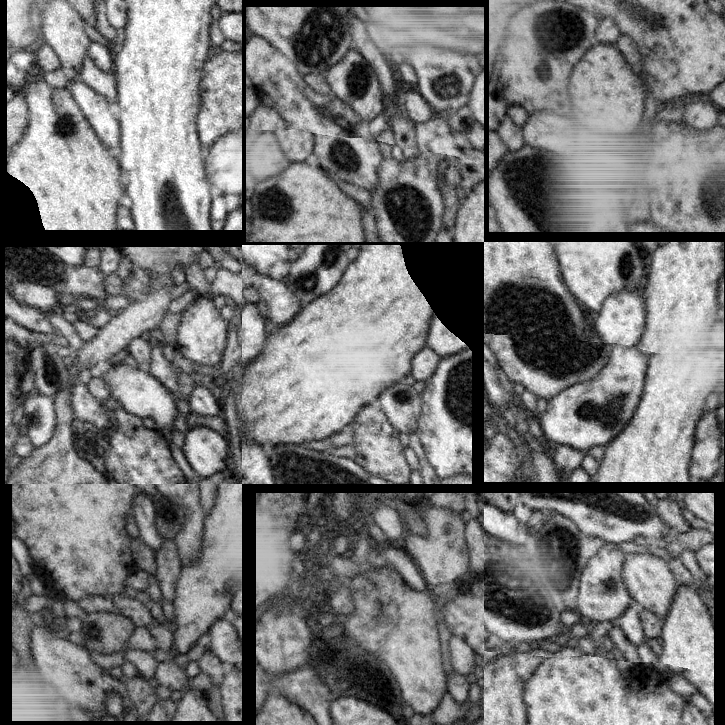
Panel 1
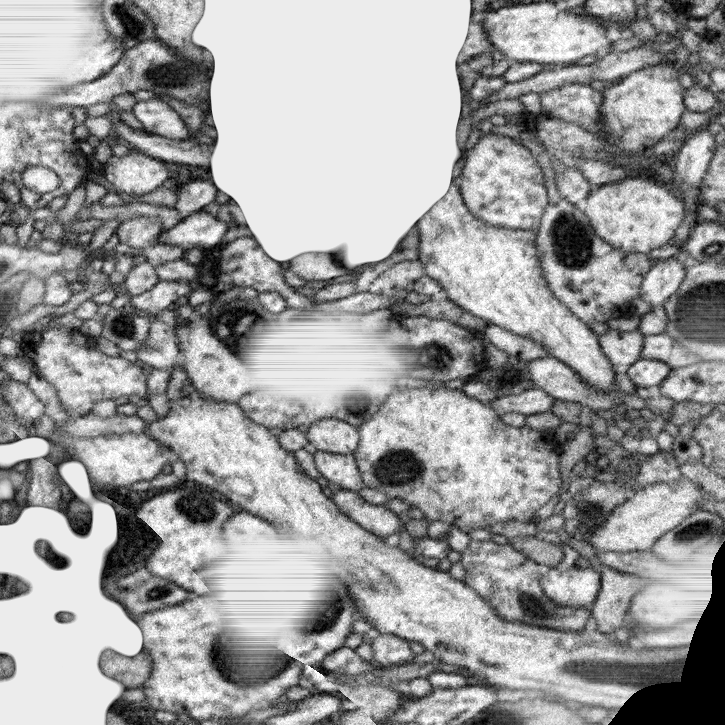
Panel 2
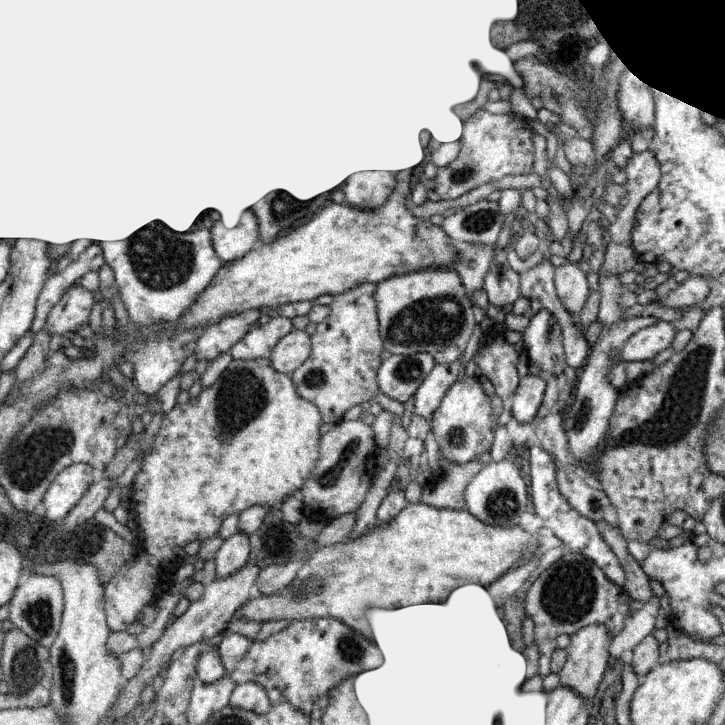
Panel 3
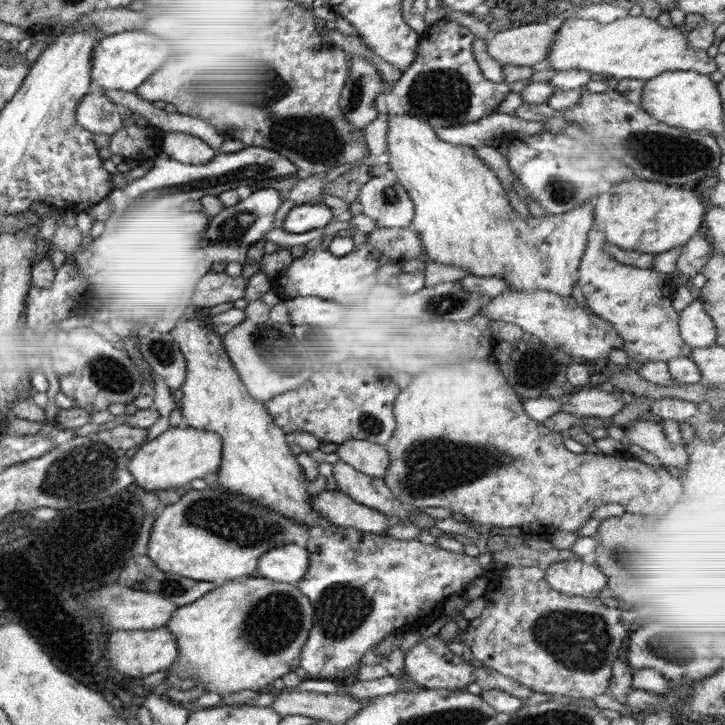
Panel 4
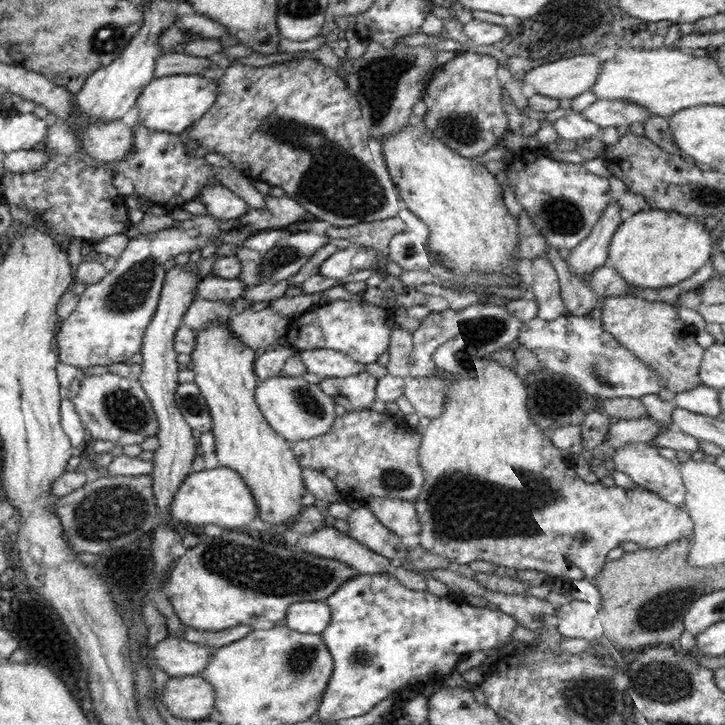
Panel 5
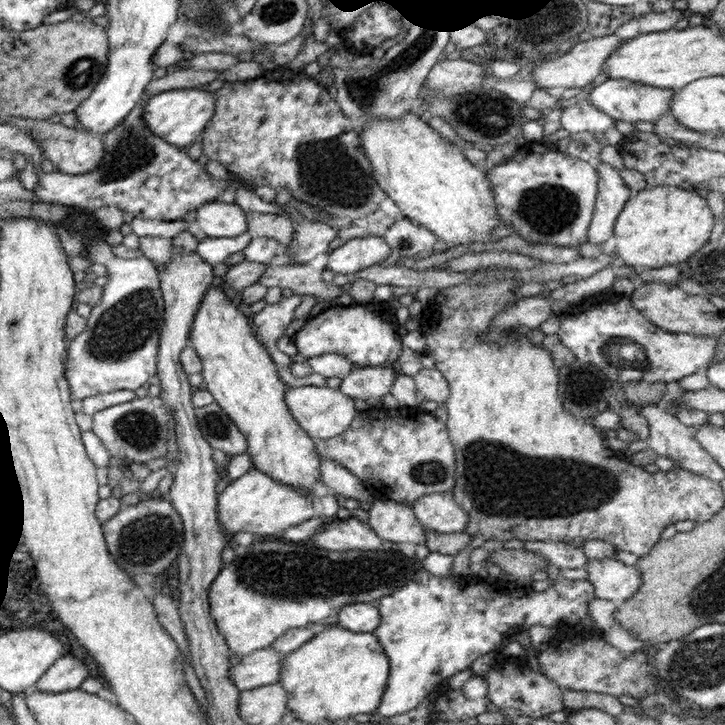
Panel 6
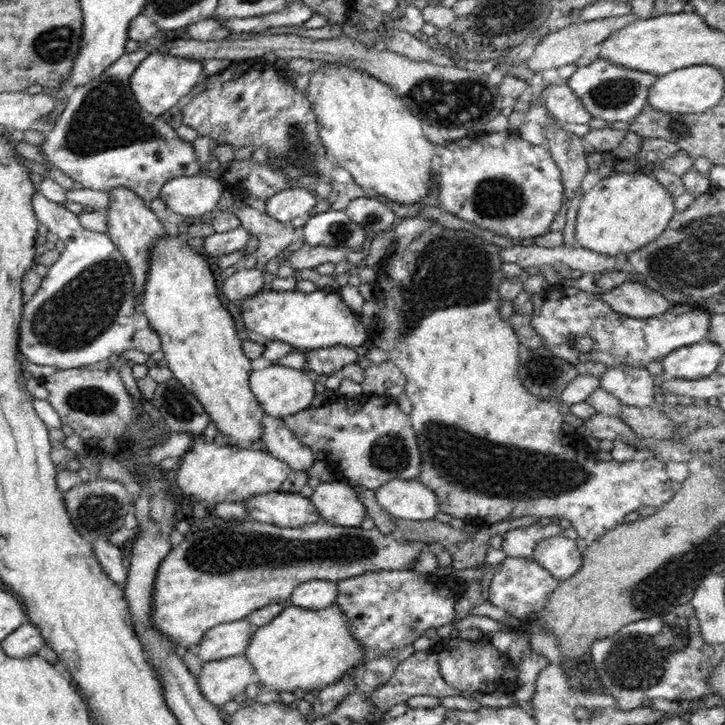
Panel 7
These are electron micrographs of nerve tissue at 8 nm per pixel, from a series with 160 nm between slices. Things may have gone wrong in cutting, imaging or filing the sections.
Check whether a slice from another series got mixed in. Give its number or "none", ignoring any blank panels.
none

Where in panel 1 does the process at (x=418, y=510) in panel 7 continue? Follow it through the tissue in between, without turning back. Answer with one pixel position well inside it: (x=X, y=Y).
(x=295, y=138)

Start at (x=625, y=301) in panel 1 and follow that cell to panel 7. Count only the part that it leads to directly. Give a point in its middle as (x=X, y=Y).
(x=313, y=595)

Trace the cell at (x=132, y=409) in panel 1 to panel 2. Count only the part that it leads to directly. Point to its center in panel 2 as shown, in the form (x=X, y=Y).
(x=202, y=230)

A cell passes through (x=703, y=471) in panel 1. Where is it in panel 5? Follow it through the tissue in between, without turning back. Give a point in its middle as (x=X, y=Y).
(x=328, y=542)

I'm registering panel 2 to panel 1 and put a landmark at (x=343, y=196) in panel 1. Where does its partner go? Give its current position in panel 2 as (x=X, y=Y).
(x=399, y=409)

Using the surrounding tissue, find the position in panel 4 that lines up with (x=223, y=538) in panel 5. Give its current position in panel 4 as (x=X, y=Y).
(x=205, y=492)

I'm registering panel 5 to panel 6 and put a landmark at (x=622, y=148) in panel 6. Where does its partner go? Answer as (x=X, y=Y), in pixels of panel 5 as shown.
(x=623, y=162)

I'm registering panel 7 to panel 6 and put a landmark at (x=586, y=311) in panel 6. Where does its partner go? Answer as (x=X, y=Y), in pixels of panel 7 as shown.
(x=547, y=298)

